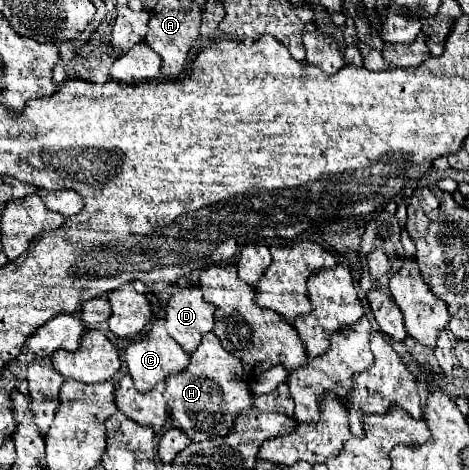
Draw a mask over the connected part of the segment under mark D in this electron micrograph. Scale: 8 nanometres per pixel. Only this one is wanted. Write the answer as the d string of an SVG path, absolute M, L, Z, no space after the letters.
M198 285L180 287L166 305L166 329L168 335L192 353L200 345L202 333L214 327L216 305L204 301Z

